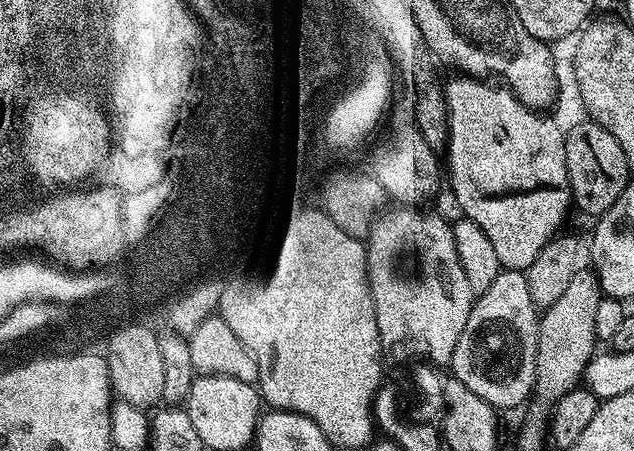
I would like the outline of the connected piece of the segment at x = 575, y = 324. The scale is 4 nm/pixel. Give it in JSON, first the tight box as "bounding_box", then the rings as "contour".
{"bounding_box":[534,271,604,402],"contour":[[[593,271],[577,272],[561,298],[541,313],[538,321],[536,370],[534,378],[537,391],[543,392],[550,402],[563,396],[583,379],[588,362],[596,355],[598,336],[595,327],[597,306],[604,297],[598,287],[598,277]]]}

